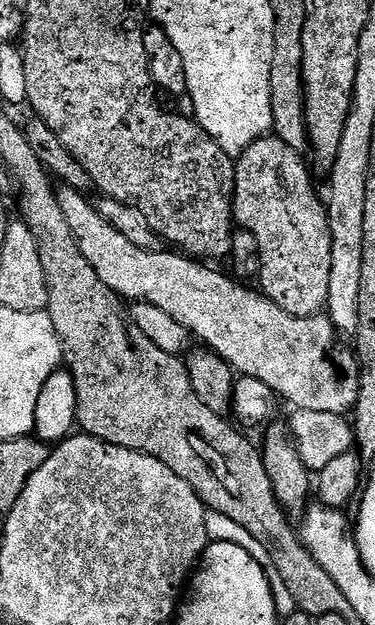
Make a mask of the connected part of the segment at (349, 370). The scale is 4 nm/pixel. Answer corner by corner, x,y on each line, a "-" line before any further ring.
61,186
57,188
57,201
63,206
63,214
67,214
67,226
71,226
71,234
75,242
79,242
79,250
83,250
83,258
91,262
91,270
99,274
99,282
107,286
122,301
140,302
159,306
159,310
171,314
175,322
179,322
189,332
190,337
197,336
204,347
219,354
233,368
234,373
259,378
259,382
267,382
271,390
282,401
285,400
299,412
315,410
340,416
348,413
357,405
359,398
359,370
357,357
352,347
344,348
337,344
339,333
337,327
329,321
328,315
296,316
287,314
275,306
260,291
252,292
249,286
238,282
232,275
224,276
216,272
216,267
205,262
198,262
184,254
173,250
150,250
135,246
115,230
97,213
92,203
85,201
86,197
76,188

